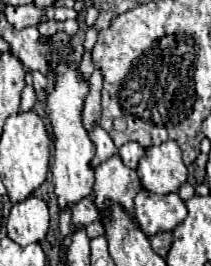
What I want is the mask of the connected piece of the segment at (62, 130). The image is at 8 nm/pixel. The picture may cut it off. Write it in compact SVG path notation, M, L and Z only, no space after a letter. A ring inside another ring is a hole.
M57 64L55 68L55 88L47 98L47 114L53 126L53 136L55 136L55 158L53 158L53 184L55 184L55 194L59 198L59 206L73 206L81 198L91 196L93 188L93 168L89 166L95 146L87 136L87 130L81 124L81 110L83 102L89 90L89 84L81 80L81 72L75 68L69 68L67 64Z

